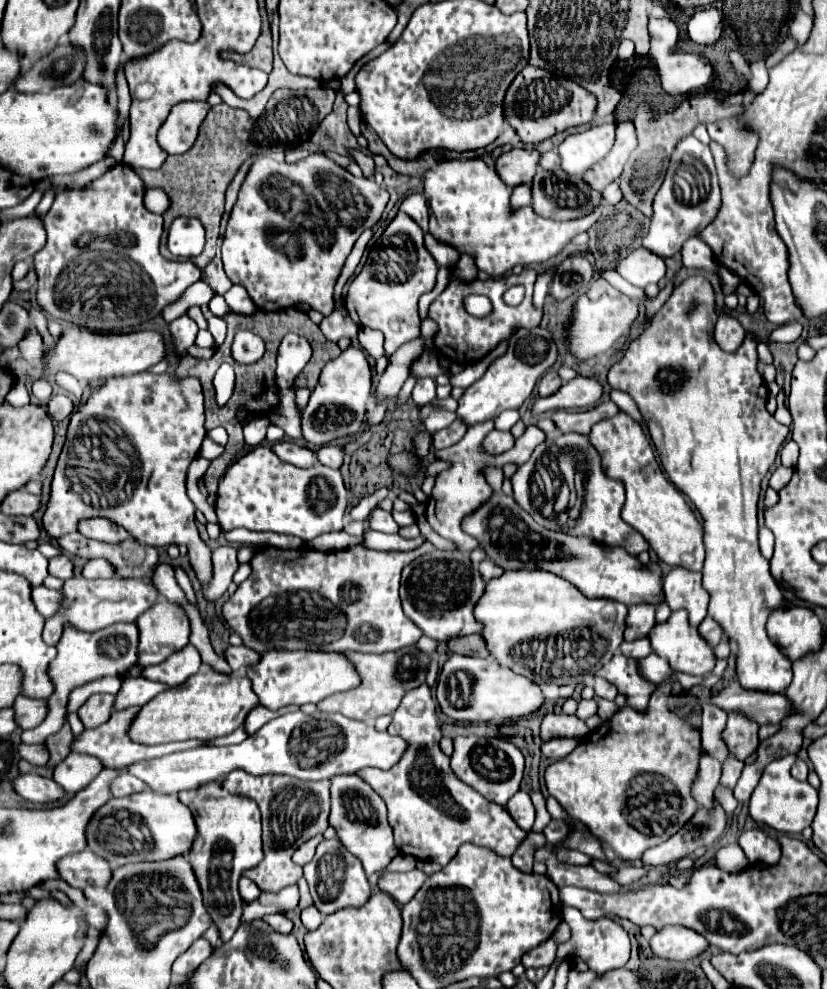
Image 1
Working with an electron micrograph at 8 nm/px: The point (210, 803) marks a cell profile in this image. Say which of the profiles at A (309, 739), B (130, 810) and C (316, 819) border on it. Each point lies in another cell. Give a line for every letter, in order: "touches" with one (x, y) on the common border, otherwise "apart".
A: touches (199, 786)
B: touches (193, 821)
C: touches (260, 822)

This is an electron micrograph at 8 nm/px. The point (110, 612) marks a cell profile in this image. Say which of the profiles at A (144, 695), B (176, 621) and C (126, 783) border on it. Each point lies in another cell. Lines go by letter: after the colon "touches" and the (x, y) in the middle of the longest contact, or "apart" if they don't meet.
A: apart
B: touches (145, 610)
C: apart

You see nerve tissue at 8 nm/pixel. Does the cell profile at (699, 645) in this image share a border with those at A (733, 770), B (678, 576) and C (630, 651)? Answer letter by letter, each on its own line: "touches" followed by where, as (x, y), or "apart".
A: apart
B: touches (686, 616)
C: touches (650, 645)

